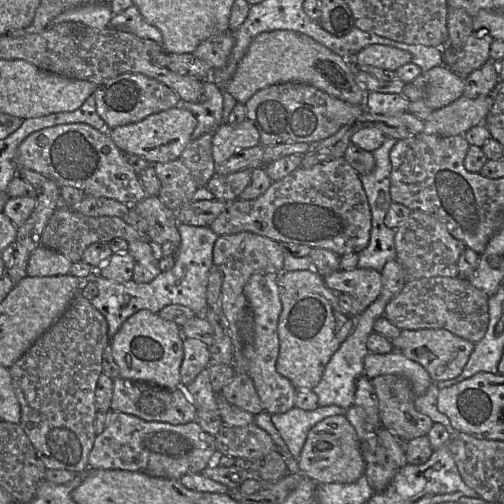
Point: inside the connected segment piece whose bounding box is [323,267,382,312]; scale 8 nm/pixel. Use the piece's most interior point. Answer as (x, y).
(365, 284)

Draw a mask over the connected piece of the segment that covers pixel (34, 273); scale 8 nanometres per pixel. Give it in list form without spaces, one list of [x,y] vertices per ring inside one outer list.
[[[42,246],[32,251],[27,264],[30,277],[48,277],[70,274],[72,262],[65,255]]]

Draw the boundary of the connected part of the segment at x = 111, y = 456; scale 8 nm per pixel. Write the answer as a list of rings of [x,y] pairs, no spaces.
[[[106,412],[106,427],[95,438],[88,456],[89,470],[123,470],[141,473],[168,480],[179,480],[186,474],[201,474],[212,463],[216,463],[218,452],[215,437],[204,431],[196,422],[172,425],[166,422],[145,421],[122,412]]]

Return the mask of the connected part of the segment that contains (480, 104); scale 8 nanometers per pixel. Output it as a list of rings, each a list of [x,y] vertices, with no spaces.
[[[462,95],[451,104],[434,110],[424,121],[423,133],[456,136],[464,135],[474,126],[484,124],[493,104],[493,96],[469,98]]]

